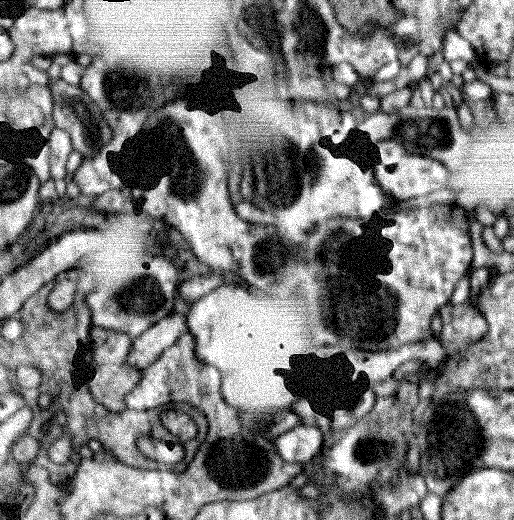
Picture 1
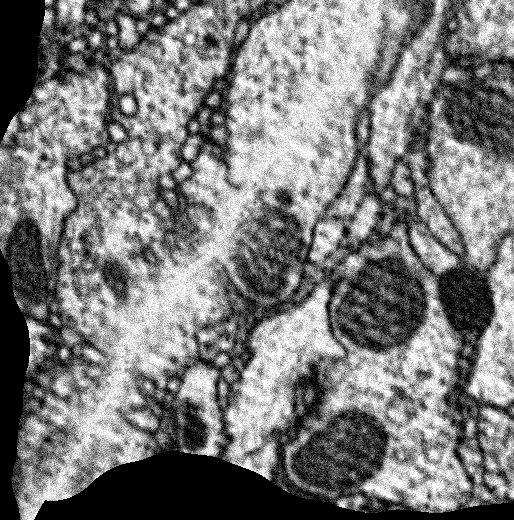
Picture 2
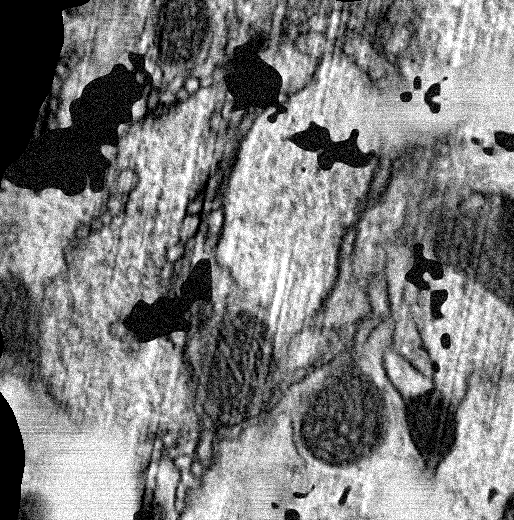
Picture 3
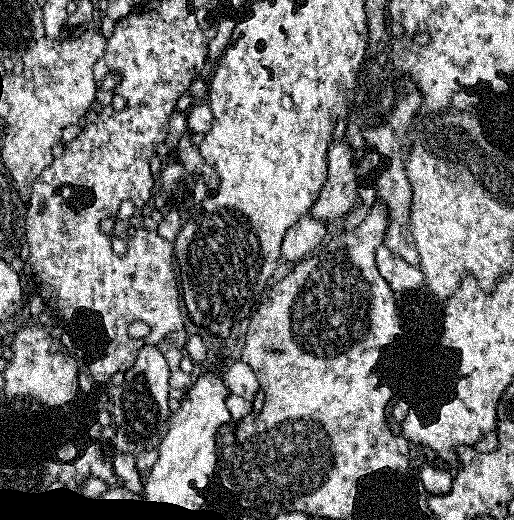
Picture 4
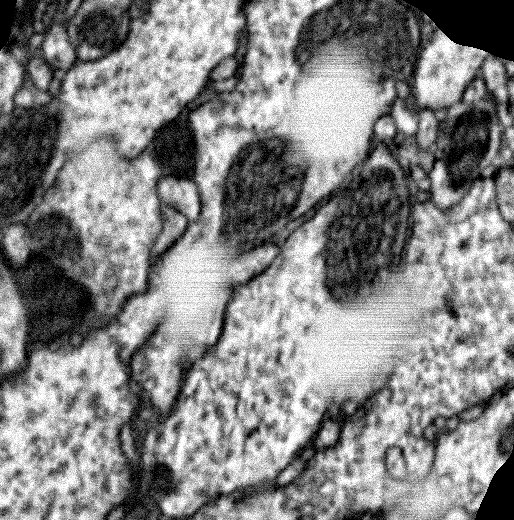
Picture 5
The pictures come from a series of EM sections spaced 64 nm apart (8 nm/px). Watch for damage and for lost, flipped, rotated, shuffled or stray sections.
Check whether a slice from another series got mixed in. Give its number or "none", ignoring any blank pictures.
1

